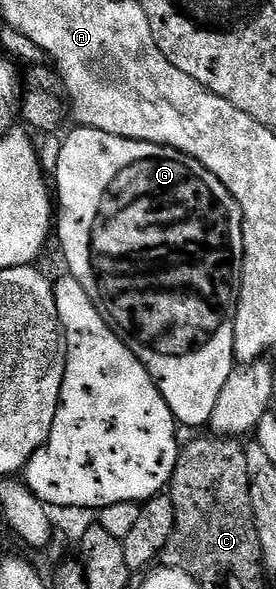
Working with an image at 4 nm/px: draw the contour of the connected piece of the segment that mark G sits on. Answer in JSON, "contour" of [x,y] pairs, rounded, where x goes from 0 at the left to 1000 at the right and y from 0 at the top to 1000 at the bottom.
{"contour":[[[275,214],[268,221],[228,229],[221,267],[207,267],[207,280],[192,292],[192,317],[207,326],[207,402],[214,396],[214,419],[228,424],[232,443],[243,445],[239,458],[279,477],[293,477],[293,484],[308,484],[308,497],[322,497],[322,504],[373,530],[388,547],[446,570],[460,591],[504,608],[511,620],[525,620],[583,674],[598,674],[612,694],[634,703],[638,720],[746,727],[772,708],[772,694],[786,689],[786,674],[797,672],[801,660],[830,645],[837,630],[859,623],[844,559],[880,462],[873,355],[844,328],[830,328],[830,321],[815,321],[815,314],[801,314],[801,307],[786,307],[786,301],[772,301],[772,294],[757,294],[757,287],[743,287],[728,273],[641,253],[529,243],[507,236],[457,236],[333,216]]]}

